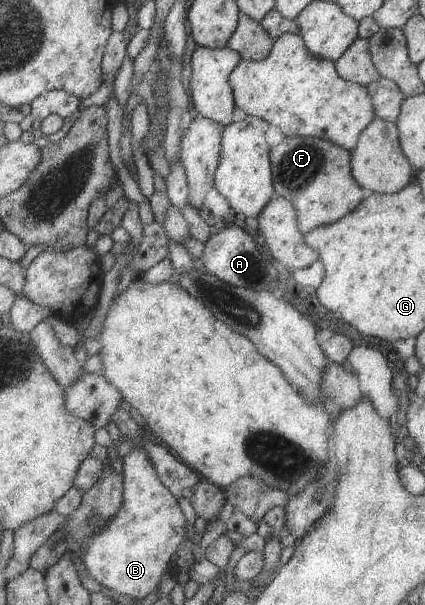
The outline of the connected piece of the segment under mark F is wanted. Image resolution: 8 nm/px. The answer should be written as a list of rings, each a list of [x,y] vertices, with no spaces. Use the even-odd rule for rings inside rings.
[[[283,137],[276,146],[269,148],[272,187],[275,194],[286,198],[295,209],[297,230],[304,235],[312,228],[331,224],[351,212],[370,192],[361,188],[350,174],[350,151],[330,140],[315,137]]]

